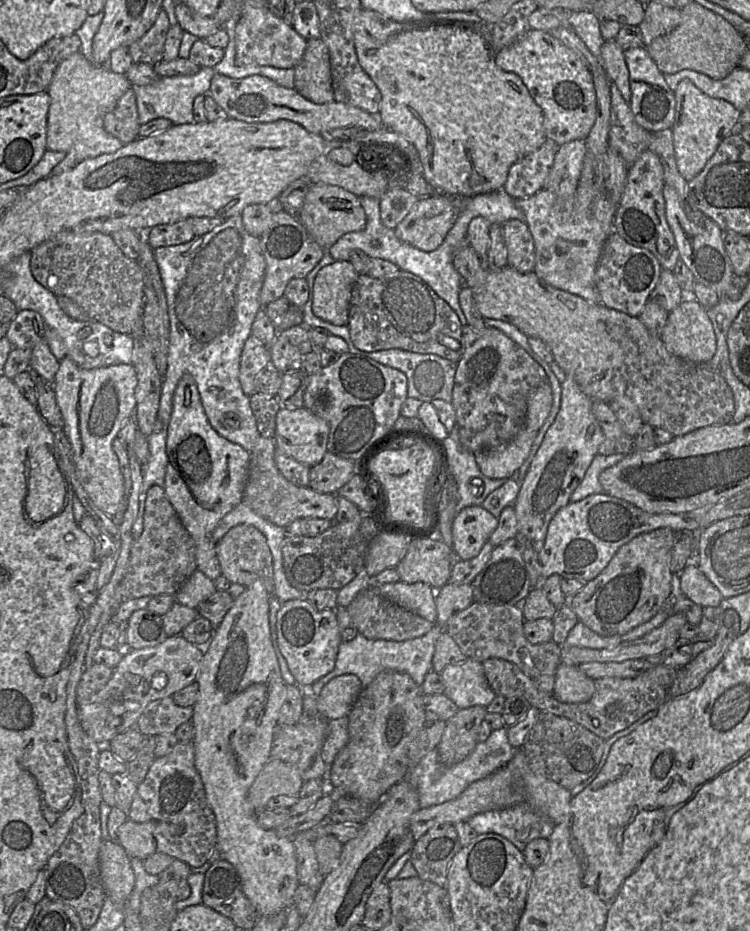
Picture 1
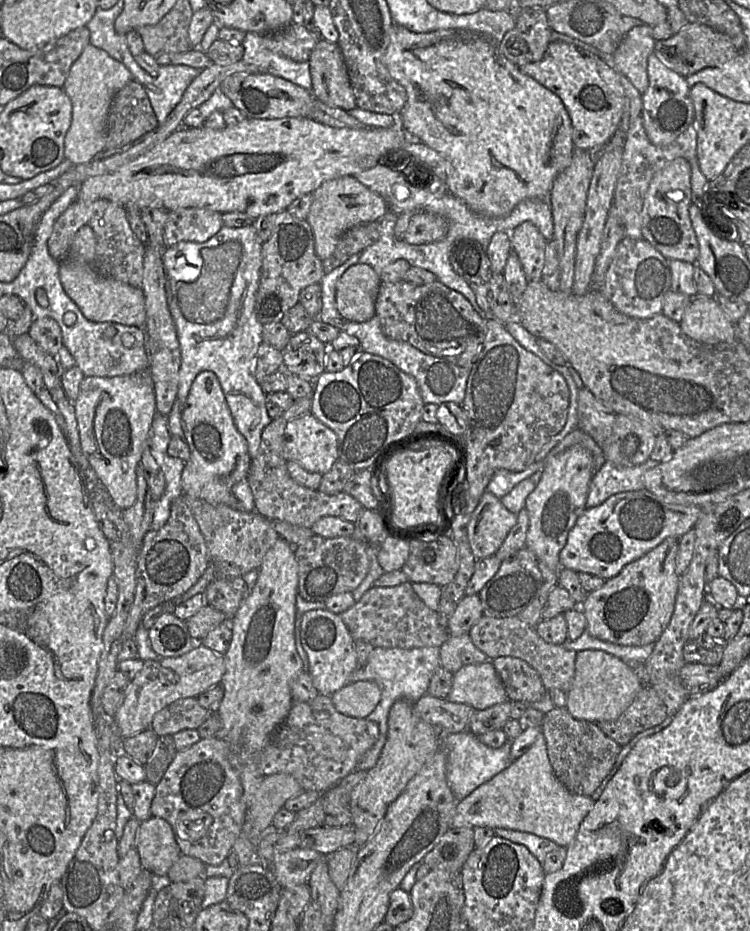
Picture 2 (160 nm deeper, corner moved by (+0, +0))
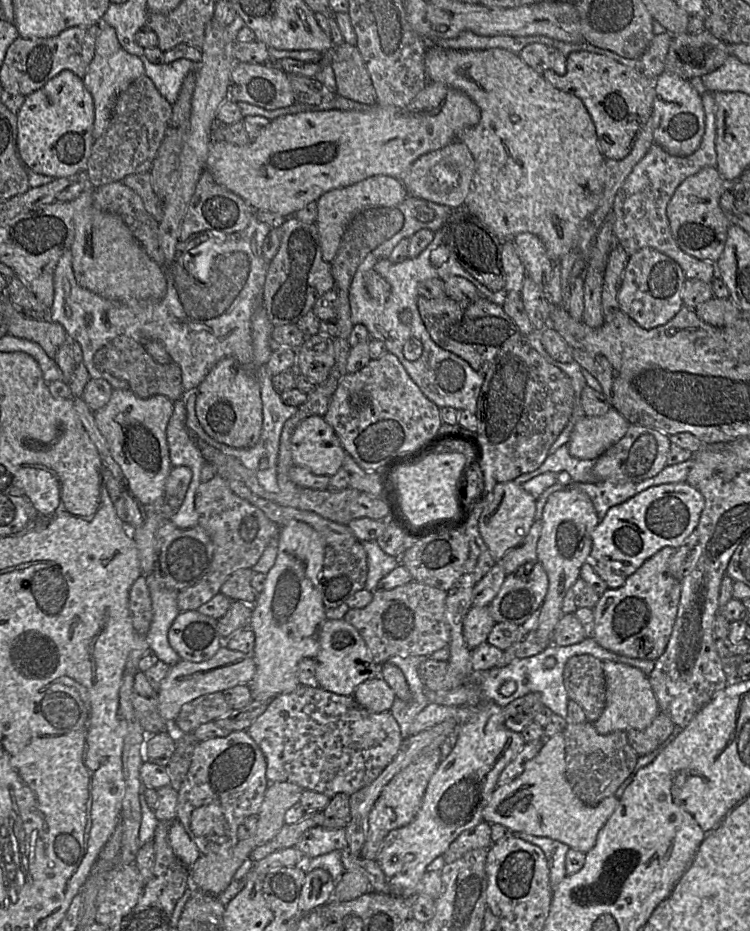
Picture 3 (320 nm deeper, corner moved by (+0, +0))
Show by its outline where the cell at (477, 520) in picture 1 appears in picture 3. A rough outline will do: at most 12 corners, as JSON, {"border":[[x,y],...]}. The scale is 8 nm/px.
{"border":[[513,481],[497,484],[478,519],[499,561],[523,542],[536,499]]}

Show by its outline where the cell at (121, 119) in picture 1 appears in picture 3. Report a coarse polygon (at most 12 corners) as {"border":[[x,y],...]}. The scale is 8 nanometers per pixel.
{"border":[[146,75],[117,96],[85,173],[150,170],[172,114]]}

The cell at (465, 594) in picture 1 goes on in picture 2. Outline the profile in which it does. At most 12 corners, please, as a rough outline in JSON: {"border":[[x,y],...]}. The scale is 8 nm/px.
{"border":[[465,594],[446,629],[466,635],[483,615],[479,596]]}

